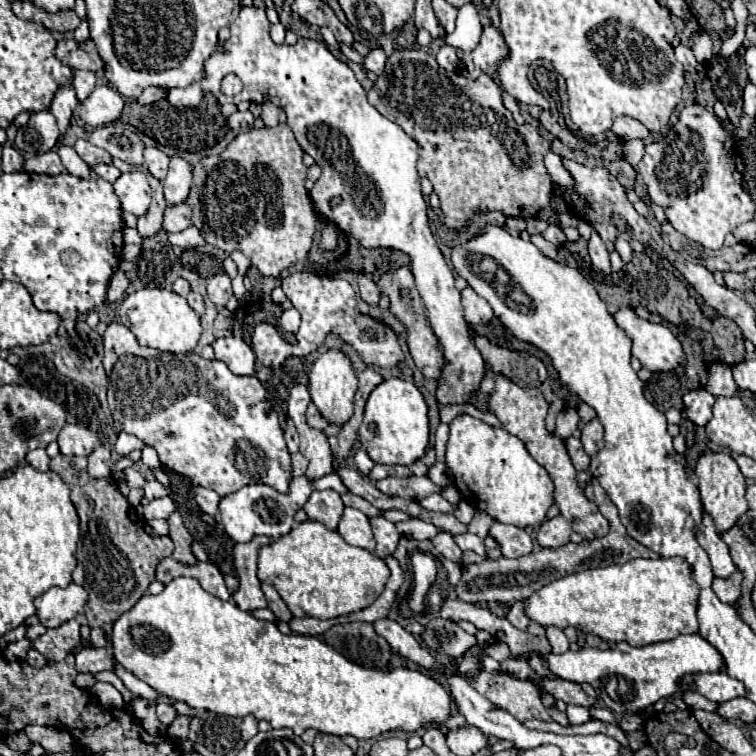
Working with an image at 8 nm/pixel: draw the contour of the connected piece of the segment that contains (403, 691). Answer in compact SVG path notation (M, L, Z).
M173 578L165 590L157 596L143 596L129 612L125 612L115 624L113 624L113 632L111 632L111 640L113 640L113 654L115 660L121 662L129 672L133 672L139 680L147 682L155 692L171 698L171 700L179 700L189 704L195 710L209 710L215 714L225 714L225 716L249 716L253 714L257 720L267 720L273 728L291 728L297 736L301 736L307 728L315 728L323 734L335 734L335 736L355 736L357 740L371 740L377 738L385 732L391 730L403 730L403 732L417 732L421 728L425 728L425 724L435 722L435 724L445 724L451 718L451 694L431 676L419 672L419 670L411 670L411 668L393 668L393 670L381 670L381 668L365 668L359 666L351 660L347 660L345 656L341 656L335 648L331 648L329 644L325 644L323 640L319 640L317 636L303 636L303 634L281 634L279 628L273 622L265 622L265 620L257 620L255 616L251 616L249 612L239 610L235 604L231 602L223 602L217 596L205 592L201 588L201 584L193 578Z

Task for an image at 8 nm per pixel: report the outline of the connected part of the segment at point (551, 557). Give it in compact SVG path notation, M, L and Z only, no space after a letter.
M593 480L591 484L595 492L595 504L599 506L599 510L605 514L605 518L611 524L611 530L605 538L585 540L581 544L569 542L561 548L541 548L539 552L531 552L529 556L521 556L515 560L499 558L499 560L483 560L479 564L469 564L463 568L461 582L457 584L459 598L463 602L503 602L505 600L507 604L515 604L517 600L529 598L533 592L537 592L537 588L543 588L545 584L559 580L561 576L567 576L573 572L583 572L589 568L605 568L613 564L625 564L635 558L661 558L657 556L657 552L645 548L643 544L637 544L637 540L633 540L625 532L625 526L619 522L617 508L613 506L605 490L599 486L597 480Z

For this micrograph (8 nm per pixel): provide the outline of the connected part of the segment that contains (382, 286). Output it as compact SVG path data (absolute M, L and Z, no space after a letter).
M401 266L393 272L385 272L383 276L377 278L377 288L389 298L389 310L391 314L405 326L407 330L407 346L409 346L409 354L415 362L415 366L423 372L425 378L433 378L435 382L441 382L441 372L447 364L445 360L445 354L441 352L441 344L427 320L427 314L425 314L425 306L421 302L421 296L417 292L417 286L415 286L415 278L411 274L411 270L407 266Z

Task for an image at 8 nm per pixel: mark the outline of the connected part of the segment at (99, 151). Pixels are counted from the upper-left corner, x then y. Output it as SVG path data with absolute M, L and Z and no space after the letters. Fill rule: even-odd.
M79 138L79 140L75 142L75 150L77 150L77 154L79 154L89 166L95 166L95 164L111 164L111 162L113 162L113 156L109 156L109 152L105 152L103 148L93 146L93 144L87 142L85 138Z

